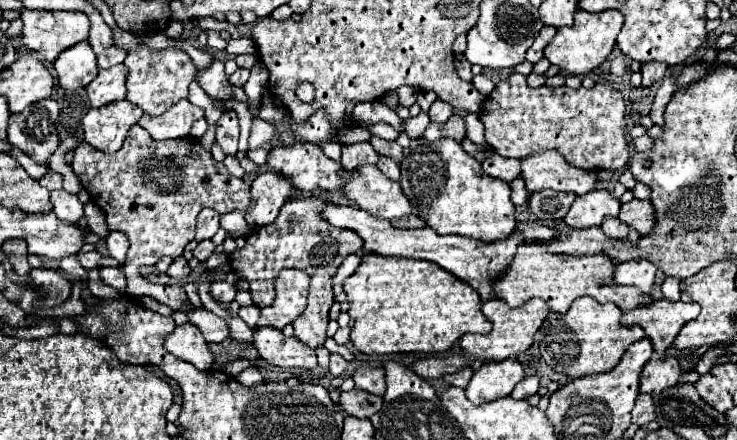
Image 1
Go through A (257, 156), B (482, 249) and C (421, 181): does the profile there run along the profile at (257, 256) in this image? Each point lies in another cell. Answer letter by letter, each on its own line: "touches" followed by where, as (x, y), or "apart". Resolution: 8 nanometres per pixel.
A: apart
B: touches (340, 227)
C: apart

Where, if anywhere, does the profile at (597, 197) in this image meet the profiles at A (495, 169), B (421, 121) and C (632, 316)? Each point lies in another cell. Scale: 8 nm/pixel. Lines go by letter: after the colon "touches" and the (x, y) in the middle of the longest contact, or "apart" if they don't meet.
A: apart
B: apart
C: apart

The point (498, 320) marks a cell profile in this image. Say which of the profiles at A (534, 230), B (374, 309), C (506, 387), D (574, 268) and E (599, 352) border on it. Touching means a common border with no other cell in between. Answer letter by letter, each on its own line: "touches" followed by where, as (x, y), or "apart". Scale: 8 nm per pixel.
A: apart
B: touches (478, 333)
C: touches (499, 360)
D: touches (525, 302)
E: touches (541, 326)

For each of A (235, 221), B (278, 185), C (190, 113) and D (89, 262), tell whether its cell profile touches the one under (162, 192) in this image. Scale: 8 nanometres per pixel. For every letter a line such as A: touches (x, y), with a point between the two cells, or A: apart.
A: touches (233, 211)
B: touches (250, 198)
C: touches (157, 139)
D: apart

